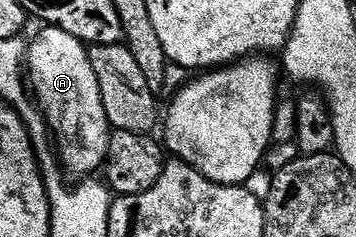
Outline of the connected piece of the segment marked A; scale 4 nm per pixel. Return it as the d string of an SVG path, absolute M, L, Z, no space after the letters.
M44 26L43 32L30 40L26 74L29 87L40 111L47 119L62 166L75 177L91 177L107 162L109 141L113 134L110 121L101 105L101 85L93 73L91 52L73 33Z

